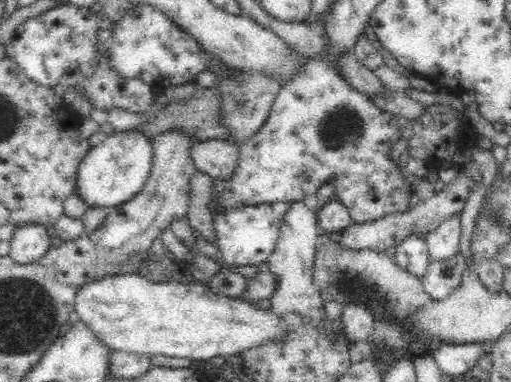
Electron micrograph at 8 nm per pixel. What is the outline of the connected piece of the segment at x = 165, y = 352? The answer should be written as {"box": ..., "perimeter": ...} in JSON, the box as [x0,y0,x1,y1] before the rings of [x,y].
{"box":[75,274,284,361],"perimeter":[[[134,274],[106,275],[94,282],[86,282],[75,296],[75,311],[82,325],[105,344],[110,352],[125,352],[136,356],[170,356],[189,360],[210,361],[225,354],[240,354],[247,348],[282,336],[284,326],[271,310],[260,310],[241,298],[215,293],[197,281],[156,283]]]}

